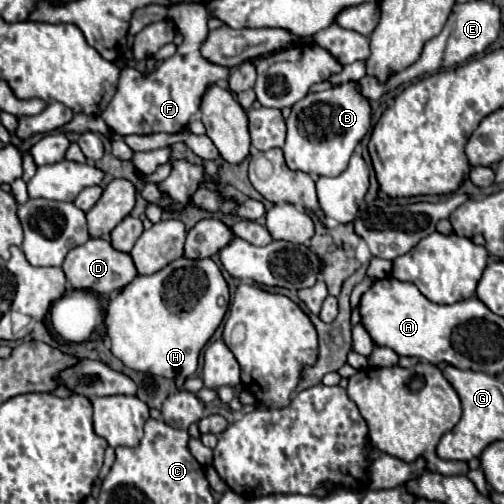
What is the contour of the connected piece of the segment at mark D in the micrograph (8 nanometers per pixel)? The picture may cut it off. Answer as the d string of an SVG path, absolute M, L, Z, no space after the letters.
M90 238L86 244L72 248L68 252L68 256L64 258L62 270L64 270L68 282L74 288L78 288L78 290L96 290L102 296L108 296L114 290L124 288L138 274L134 262L132 262L132 256L116 250L108 240L102 240L102 238Z

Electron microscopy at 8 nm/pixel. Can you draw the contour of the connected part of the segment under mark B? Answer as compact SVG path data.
M354 82L340 84L330 90L308 94L304 100L292 106L292 114L286 120L288 136L284 144L284 158L292 170L302 170L312 178L342 174L348 160L366 136L370 128L370 104L358 92Z

